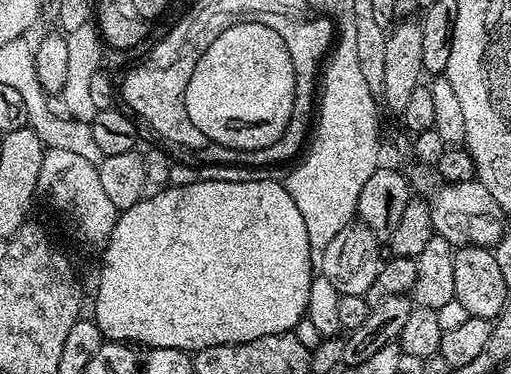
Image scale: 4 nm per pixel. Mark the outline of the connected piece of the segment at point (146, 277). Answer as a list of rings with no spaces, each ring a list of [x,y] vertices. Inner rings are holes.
[[[271,177],[262,181],[225,182],[225,181],[184,181],[180,186],[170,185],[158,197],[139,199],[130,209],[119,212],[114,225],[114,233],[103,244],[104,264],[100,267],[100,284],[94,287],[97,297],[96,324],[105,340],[113,343],[137,345],[145,343],[145,348],[169,347],[195,353],[210,345],[227,343],[245,343],[258,337],[277,335],[283,331],[296,329],[305,318],[310,297],[310,285],[314,278],[314,252],[310,237],[306,237],[306,225],[302,222],[302,213],[294,205],[287,186]]]

